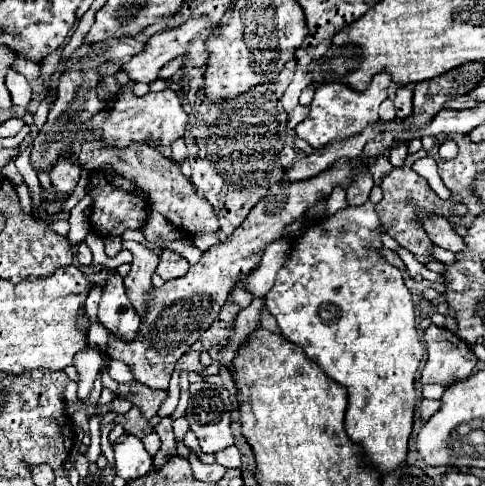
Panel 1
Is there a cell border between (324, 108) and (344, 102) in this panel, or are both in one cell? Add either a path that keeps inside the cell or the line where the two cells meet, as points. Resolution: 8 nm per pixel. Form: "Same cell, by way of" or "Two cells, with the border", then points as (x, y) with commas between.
Same cell, by way of (334, 105)

